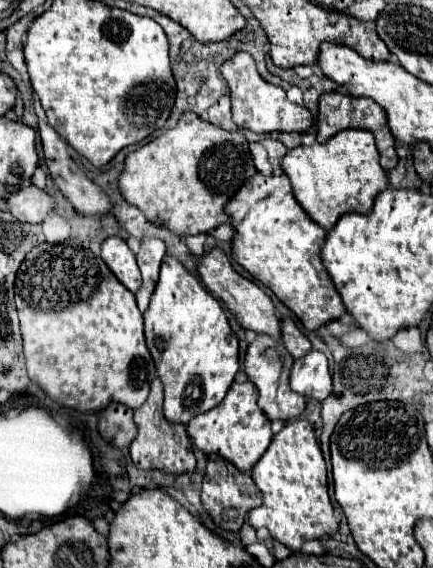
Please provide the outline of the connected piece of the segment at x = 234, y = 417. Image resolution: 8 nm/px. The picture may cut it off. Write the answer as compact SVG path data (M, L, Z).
M251 381L233 383L217 407L207 413L201 413L187 425L187 433L193 439L195 447L207 455L219 455L239 467L239 471L251 471L257 459L267 451L271 443L271 421L257 407L257 387Z

